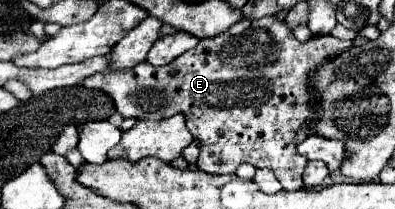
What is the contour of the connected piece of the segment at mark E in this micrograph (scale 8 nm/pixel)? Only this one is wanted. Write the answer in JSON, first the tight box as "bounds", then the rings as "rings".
{"bounds":[85,16,349,190],"rings":[[[265,16],[261,20],[237,22],[219,38],[199,40],[193,50],[187,50],[187,54],[181,54],[167,66],[151,66],[149,62],[141,62],[127,72],[113,72],[107,76],[95,74],[85,80],[85,88],[95,88],[109,94],[123,118],[133,116],[137,120],[163,120],[179,112],[185,114],[189,132],[201,144],[201,154],[197,160],[201,172],[235,174],[235,168],[241,162],[247,162],[255,168],[273,170],[285,190],[299,190],[303,188],[301,176],[307,158],[297,152],[295,138],[297,130],[311,116],[309,74],[317,70],[325,60],[339,56],[349,46],[349,40],[339,40],[331,34],[313,36],[309,42],[299,42],[283,20]]]}

